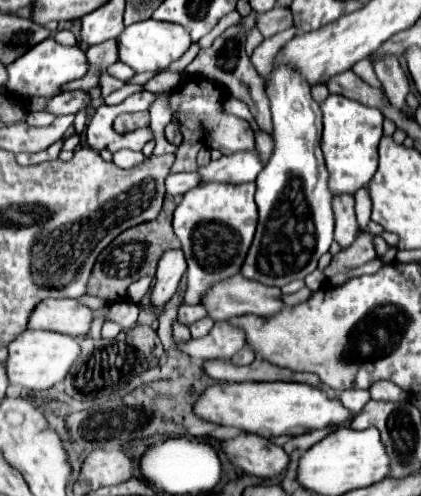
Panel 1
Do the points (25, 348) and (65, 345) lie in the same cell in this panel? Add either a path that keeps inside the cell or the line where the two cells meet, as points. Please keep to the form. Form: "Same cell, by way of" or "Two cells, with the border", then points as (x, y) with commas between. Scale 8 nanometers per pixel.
Same cell, by way of (45, 349)

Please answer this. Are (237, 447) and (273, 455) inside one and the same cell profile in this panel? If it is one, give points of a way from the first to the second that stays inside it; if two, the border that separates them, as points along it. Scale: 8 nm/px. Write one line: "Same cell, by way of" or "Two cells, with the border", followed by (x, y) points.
Same cell, by way of (255, 455)

